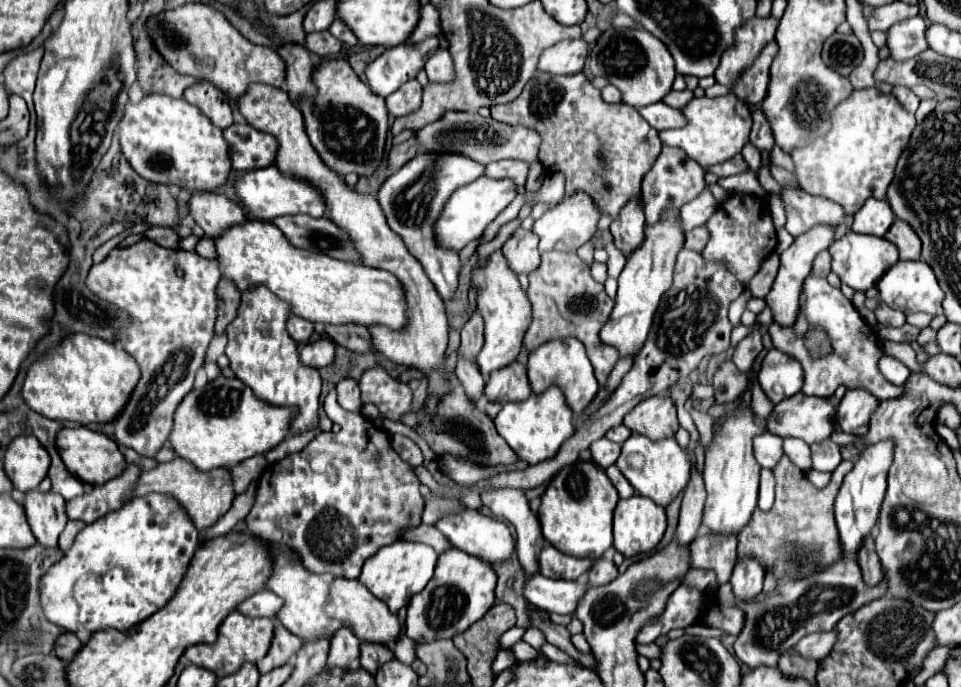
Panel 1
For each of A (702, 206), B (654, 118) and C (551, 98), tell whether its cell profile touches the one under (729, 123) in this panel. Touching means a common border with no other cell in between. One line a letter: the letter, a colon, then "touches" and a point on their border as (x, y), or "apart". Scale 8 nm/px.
A: apart
B: touches (676, 127)
C: touches (659, 139)

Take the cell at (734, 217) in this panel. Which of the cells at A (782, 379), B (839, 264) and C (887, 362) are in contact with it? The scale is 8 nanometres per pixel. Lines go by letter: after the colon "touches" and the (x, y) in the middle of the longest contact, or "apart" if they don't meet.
A: apart
B: apart
C: apart

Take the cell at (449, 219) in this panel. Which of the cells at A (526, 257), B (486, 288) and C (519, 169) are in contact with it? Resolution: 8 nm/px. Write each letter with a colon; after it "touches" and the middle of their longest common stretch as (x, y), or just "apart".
A: apart
B: apart
C: touches (501, 179)

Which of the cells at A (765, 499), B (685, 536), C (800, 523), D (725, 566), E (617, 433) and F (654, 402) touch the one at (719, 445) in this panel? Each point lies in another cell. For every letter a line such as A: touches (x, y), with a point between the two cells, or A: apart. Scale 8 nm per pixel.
A: touches (758, 489)
B: touches (704, 501)
C: touches (745, 525)
D: touches (718, 537)
E: apart
F: apart

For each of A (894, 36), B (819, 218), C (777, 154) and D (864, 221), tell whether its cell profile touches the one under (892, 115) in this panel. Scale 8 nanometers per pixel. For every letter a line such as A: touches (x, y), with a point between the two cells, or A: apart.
A: apart
B: touches (825, 198)
C: touches (793, 162)
D: touches (867, 199)

